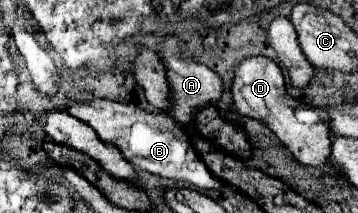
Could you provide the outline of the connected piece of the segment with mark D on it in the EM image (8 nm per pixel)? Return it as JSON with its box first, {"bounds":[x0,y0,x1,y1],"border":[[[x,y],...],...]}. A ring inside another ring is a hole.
{"bounds":[229,57,339,177],"border":[[[267,57],[241,59],[235,69],[231,97],[233,97],[235,107],[231,107],[229,111],[263,121],[279,137],[279,141],[285,143],[285,147],[297,157],[297,161],[301,161],[305,165],[321,167],[327,173],[339,177],[337,171],[333,171],[333,167],[329,167],[325,163],[325,155],[329,155],[329,133],[331,133],[327,127],[327,121],[321,119],[319,123],[313,123],[313,125],[305,125],[305,123],[297,121],[293,111],[295,111],[295,107],[299,107],[299,101],[295,101],[291,95],[287,95],[283,73],[275,61],[271,61]]]}

